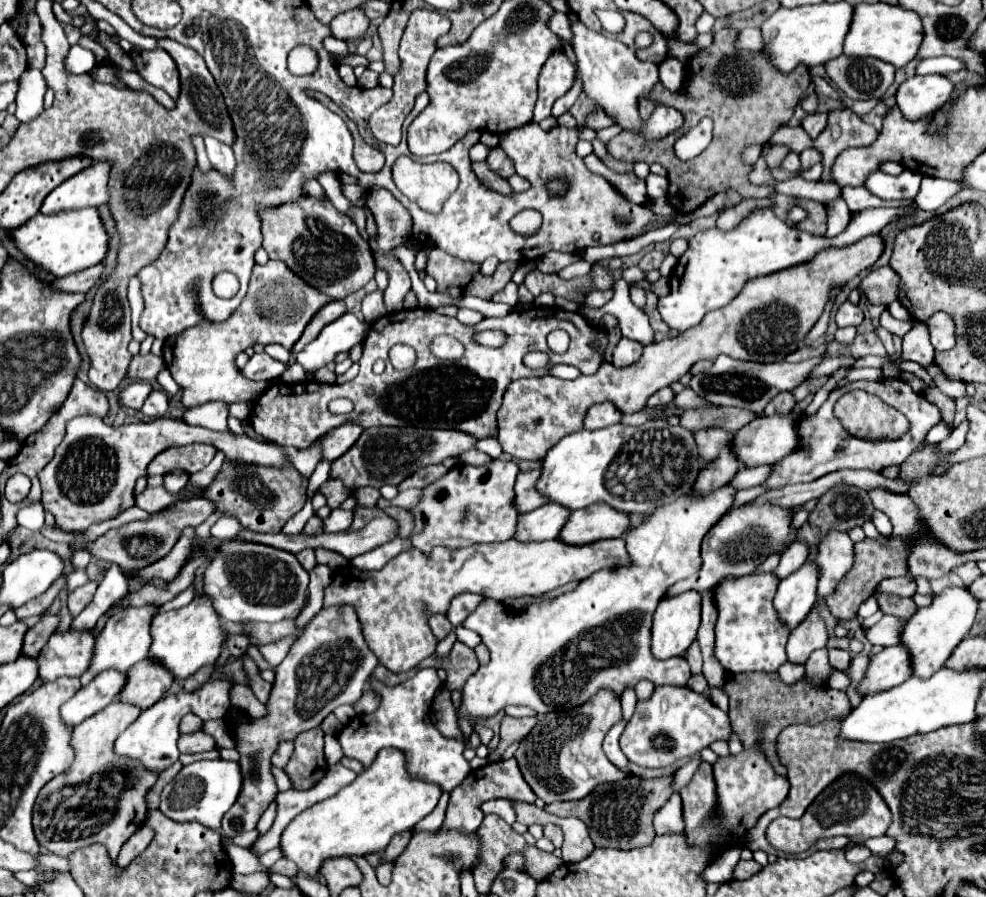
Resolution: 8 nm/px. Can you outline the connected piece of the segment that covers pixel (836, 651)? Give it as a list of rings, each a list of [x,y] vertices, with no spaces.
[[[828,648],[828,657],[830,664],[832,664],[836,670],[840,670],[840,672],[846,672],[846,670],[848,670],[850,660],[852,659],[848,651],[840,648]]]

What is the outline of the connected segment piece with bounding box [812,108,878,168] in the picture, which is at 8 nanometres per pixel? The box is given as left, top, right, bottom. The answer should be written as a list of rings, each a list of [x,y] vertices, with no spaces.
[[[844,108],[828,114],[828,126],[814,140],[812,148],[816,148],[822,154],[824,166],[830,168],[842,150],[868,146],[876,138],[878,132],[874,126],[862,122],[862,118],[858,118],[852,110]]]

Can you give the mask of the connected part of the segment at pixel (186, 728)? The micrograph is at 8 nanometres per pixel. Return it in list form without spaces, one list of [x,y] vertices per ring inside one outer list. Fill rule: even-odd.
[[[186,714],[182,718],[182,722],[180,722],[180,732],[182,734],[190,734],[190,732],[200,730],[200,726],[202,726],[202,720],[196,714]]]

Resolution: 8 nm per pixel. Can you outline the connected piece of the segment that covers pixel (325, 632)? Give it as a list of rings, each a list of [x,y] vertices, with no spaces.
[[[346,606],[346,608],[322,608],[310,620],[308,628],[304,630],[304,636],[292,644],[288,656],[276,668],[276,680],[274,680],[274,686],[270,692],[270,700],[266,702],[268,714],[264,718],[250,718],[250,716],[242,716],[242,718],[234,718],[234,720],[228,718],[228,728],[232,730],[232,738],[236,742],[236,750],[240,754],[238,764],[240,764],[240,772],[242,772],[240,796],[222,820],[222,828],[228,836],[238,836],[240,832],[252,830],[258,824],[264,810],[268,808],[268,804],[276,798],[278,786],[276,786],[276,780],[272,776],[272,762],[270,760],[272,760],[272,754],[276,752],[278,744],[284,740],[294,740],[300,732],[306,732],[310,728],[320,726],[320,722],[330,712],[334,712],[334,708],[338,708],[342,704],[358,702],[362,692],[364,692],[364,684],[366,684],[368,676],[372,674],[372,670],[376,668],[376,664],[378,664],[376,656],[364,644],[364,638],[360,632],[360,622],[356,618],[354,608],[350,608],[350,606]]]

